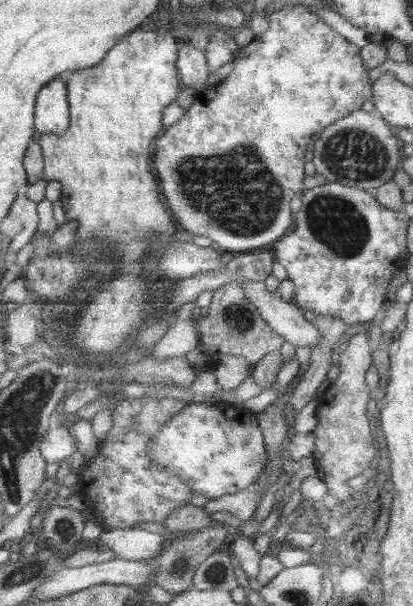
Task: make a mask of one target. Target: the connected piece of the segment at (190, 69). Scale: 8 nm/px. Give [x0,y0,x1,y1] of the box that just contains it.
[176,40,209,88]

